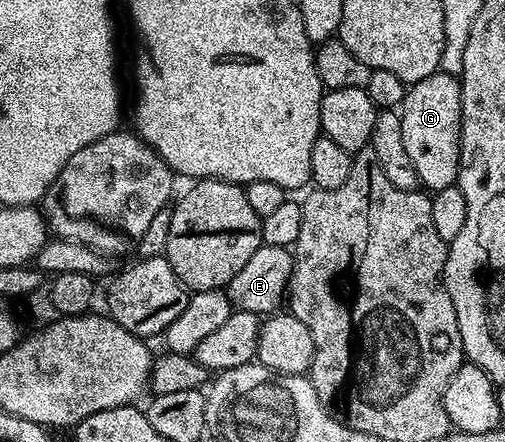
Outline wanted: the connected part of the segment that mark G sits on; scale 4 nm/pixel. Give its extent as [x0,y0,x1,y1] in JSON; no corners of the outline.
[399,69,461,193]

